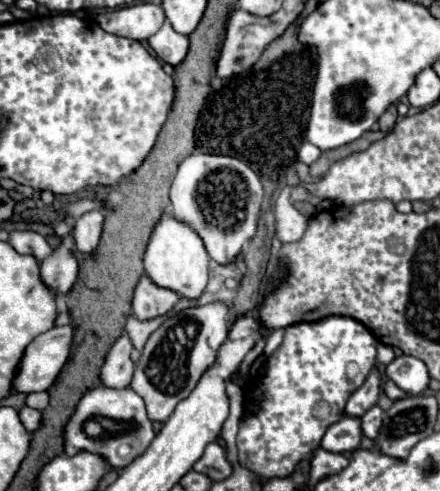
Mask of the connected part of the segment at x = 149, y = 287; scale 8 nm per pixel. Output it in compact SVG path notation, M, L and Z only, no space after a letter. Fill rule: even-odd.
M142 275L132 301L132 311L138 319L152 319L158 315L166 315L176 303L180 295L172 289L158 287L148 275Z

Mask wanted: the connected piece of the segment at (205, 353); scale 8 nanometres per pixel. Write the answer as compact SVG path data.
M214 301L182 309L176 315L166 317L166 321L148 337L130 389L144 399L150 421L164 423L174 407L194 391L200 377L210 369L220 345L228 337L228 307L230 303L226 301Z

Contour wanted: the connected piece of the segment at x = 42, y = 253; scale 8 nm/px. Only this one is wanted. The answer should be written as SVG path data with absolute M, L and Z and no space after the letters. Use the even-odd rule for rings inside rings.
M10 231L8 243L22 255L26 253L36 255L40 261L52 253L52 247L48 245L48 241L40 233L34 233L34 231Z

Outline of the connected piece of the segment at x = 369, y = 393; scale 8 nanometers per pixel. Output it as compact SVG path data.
M374 367L370 371L370 375L366 377L364 385L350 395L350 399L346 403L346 415L350 415L350 417L364 415L370 407L374 407L378 403L378 395L380 395L380 371L378 371L378 367Z

